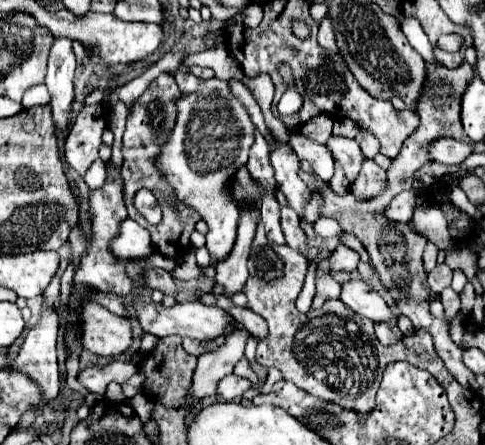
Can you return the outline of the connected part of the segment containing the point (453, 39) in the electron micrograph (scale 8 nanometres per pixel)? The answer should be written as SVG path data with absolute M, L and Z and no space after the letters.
M458 34L442 35L437 41L439 48L448 52L457 51L462 45L462 38Z

